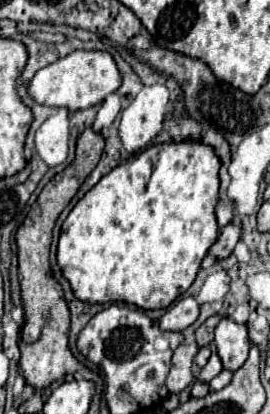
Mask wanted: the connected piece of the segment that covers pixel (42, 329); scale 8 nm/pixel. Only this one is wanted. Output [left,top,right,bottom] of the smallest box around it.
[16,129,104,389]

